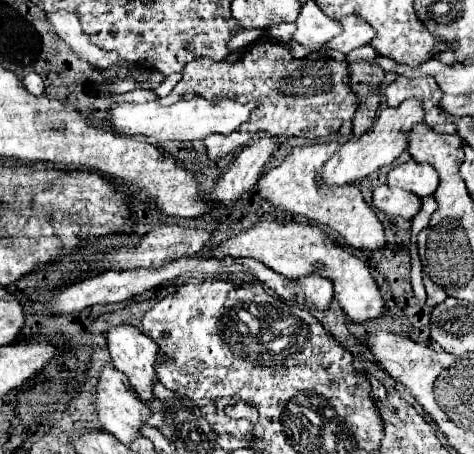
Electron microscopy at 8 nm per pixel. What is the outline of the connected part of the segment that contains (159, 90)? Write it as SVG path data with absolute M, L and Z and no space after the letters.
M175 74L175 76L167 76L157 88L151 88L151 92L155 92L157 96L167 96L171 90L173 90L173 86L177 84L181 80L181 74Z

